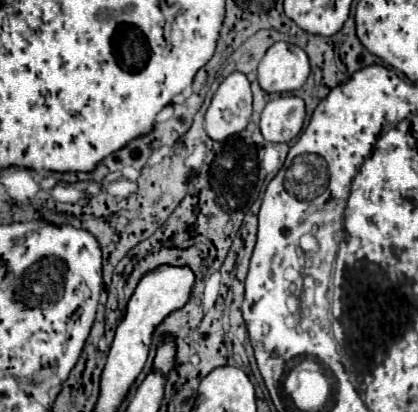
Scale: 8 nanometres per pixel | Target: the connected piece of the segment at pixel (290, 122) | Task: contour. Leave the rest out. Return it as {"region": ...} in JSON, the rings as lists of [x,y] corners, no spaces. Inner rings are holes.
{"region":[[[278,97],[268,101],[260,117],[260,131],[270,143],[290,143],[302,129],[306,107],[300,97]]]}

